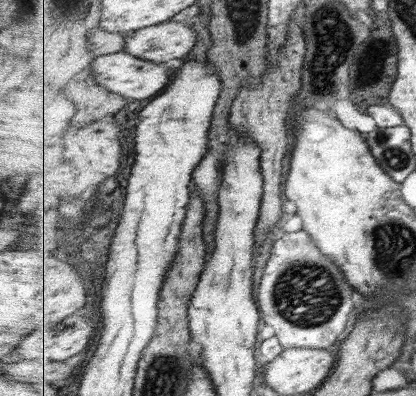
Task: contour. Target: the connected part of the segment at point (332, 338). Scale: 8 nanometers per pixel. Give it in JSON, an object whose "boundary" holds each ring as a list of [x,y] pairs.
{"boundary":[[[301,230],[275,241],[257,298],[263,320],[274,328],[283,348],[325,349],[341,341],[350,329],[353,292],[341,268],[323,256],[315,240]]]}

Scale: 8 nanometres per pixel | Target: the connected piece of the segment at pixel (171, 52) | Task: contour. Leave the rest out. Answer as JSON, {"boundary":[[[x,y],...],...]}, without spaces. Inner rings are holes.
{"boundary":[[[166,21],[153,25],[126,38],[125,51],[155,63],[185,59],[197,44],[197,32],[189,22]]]}

